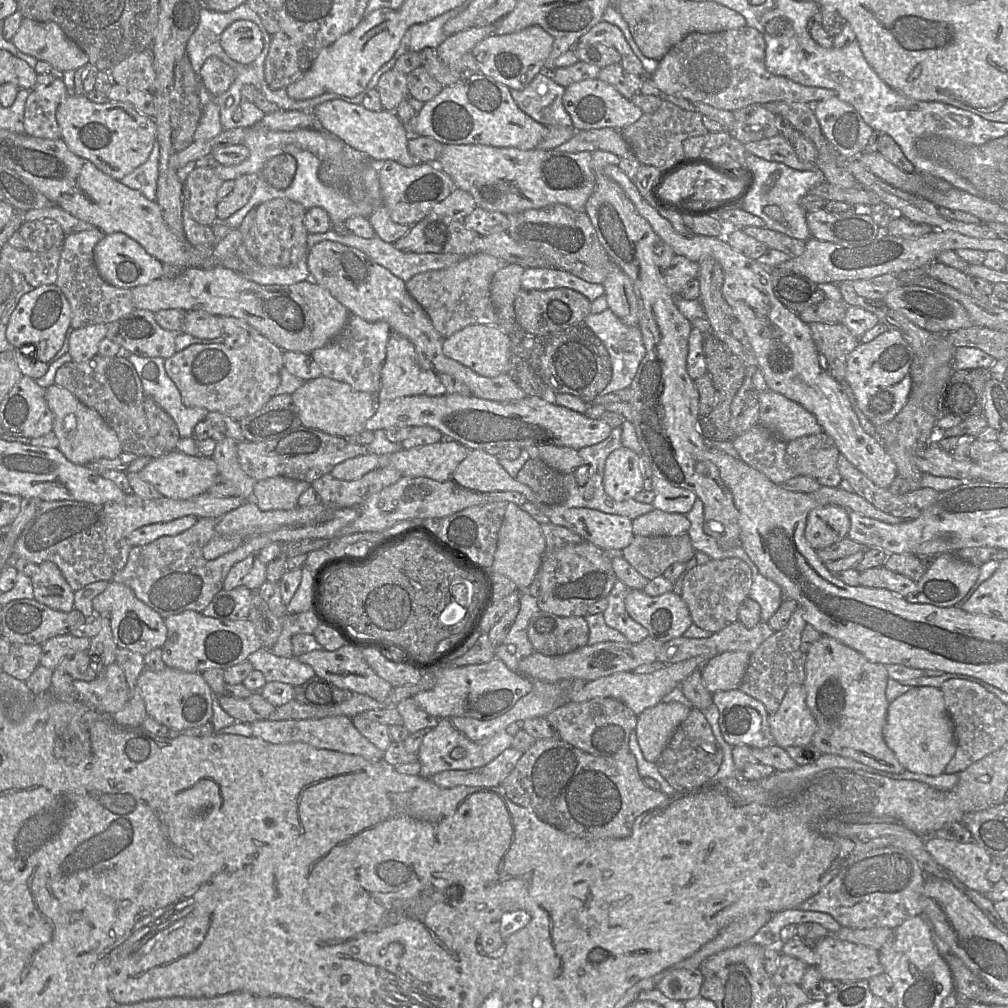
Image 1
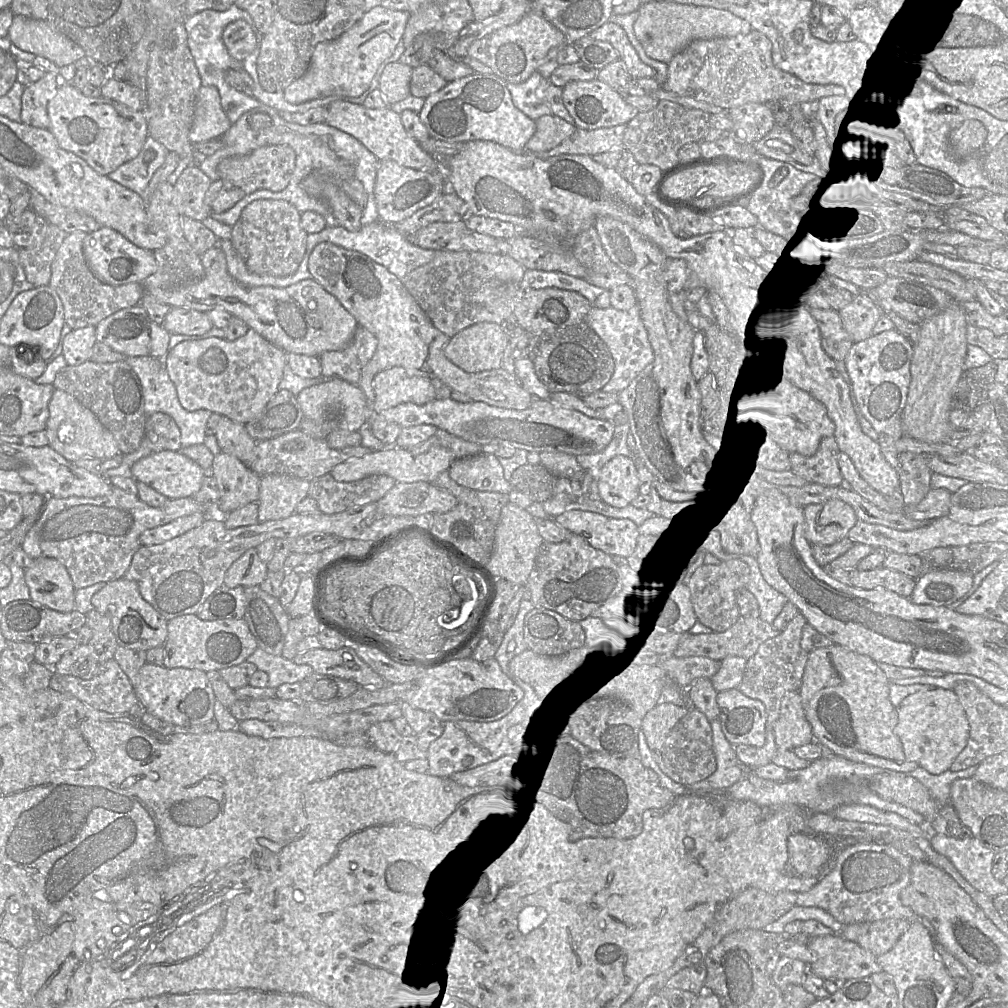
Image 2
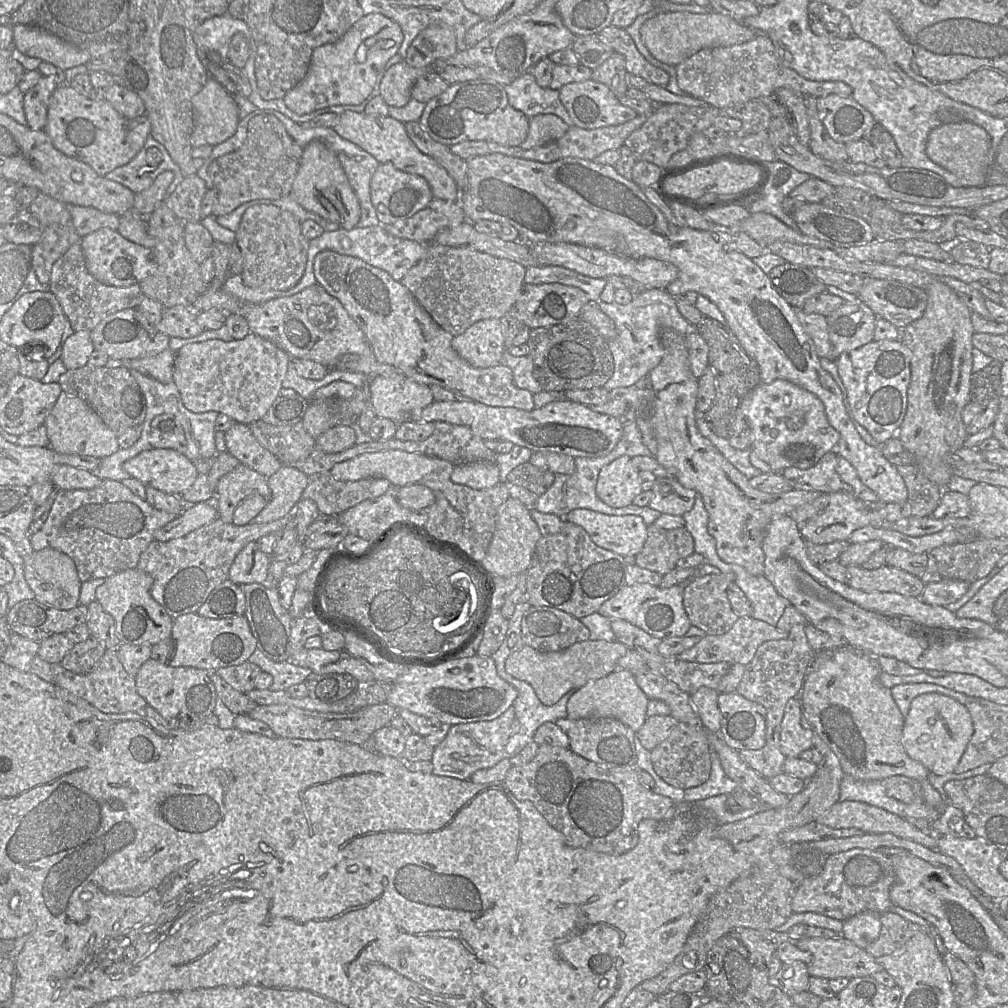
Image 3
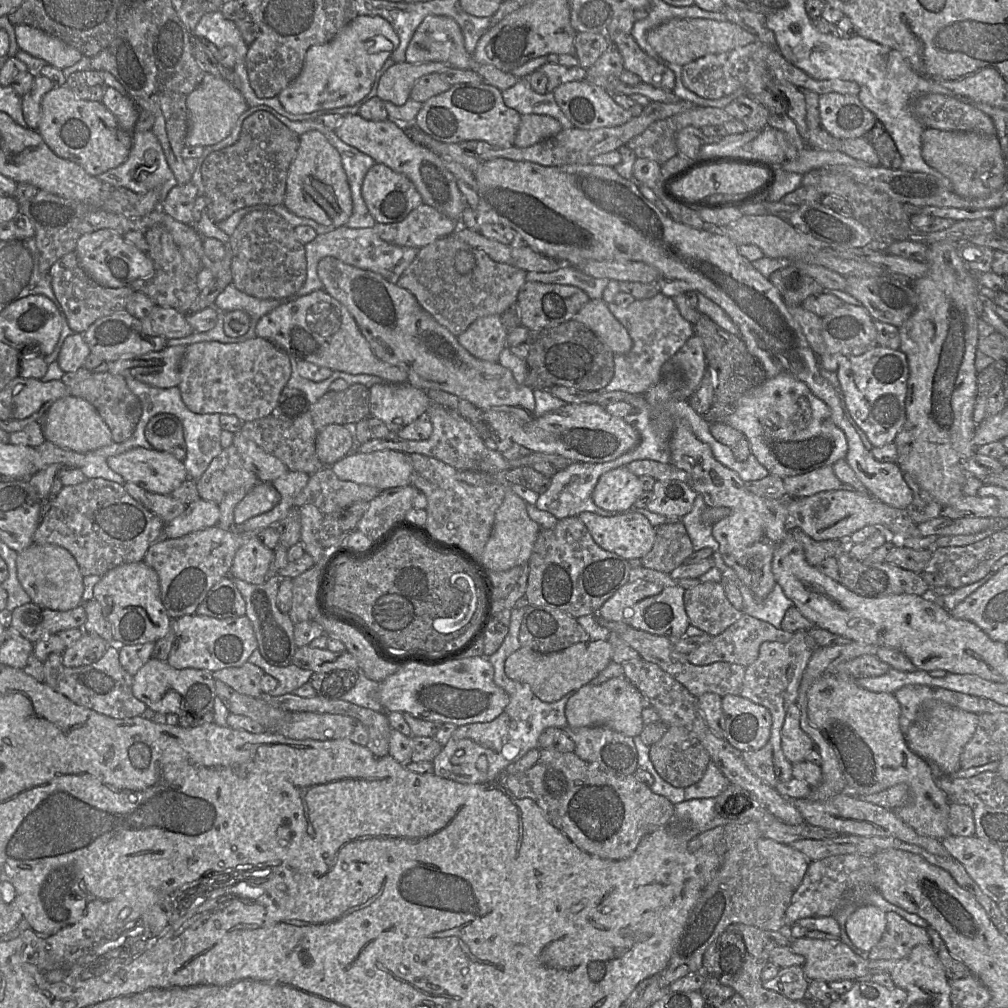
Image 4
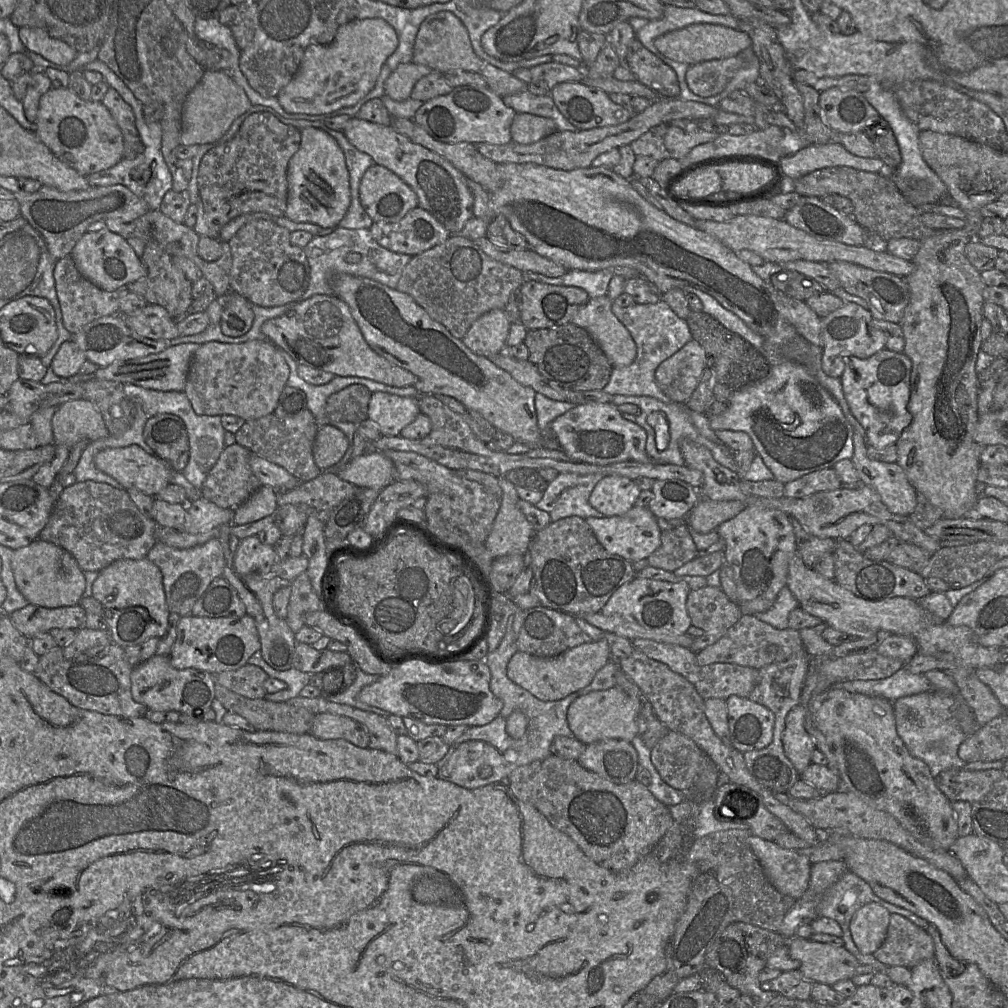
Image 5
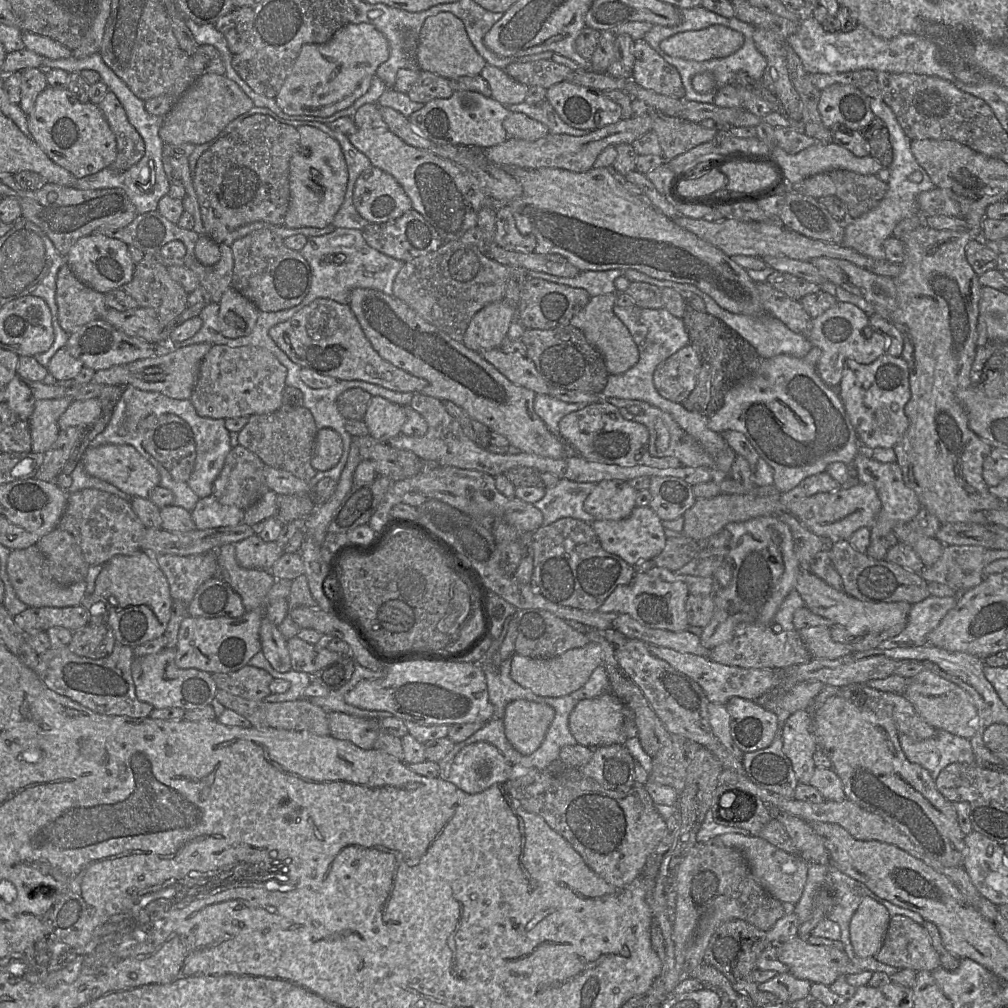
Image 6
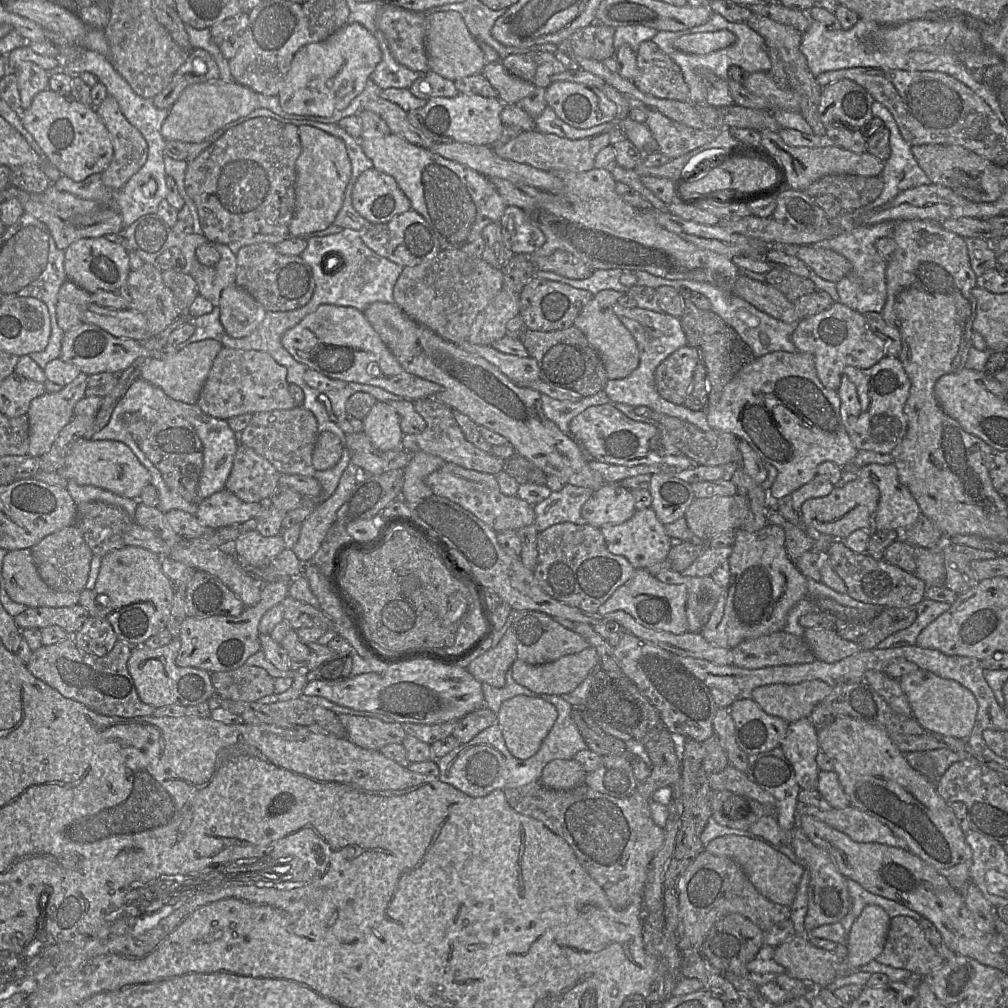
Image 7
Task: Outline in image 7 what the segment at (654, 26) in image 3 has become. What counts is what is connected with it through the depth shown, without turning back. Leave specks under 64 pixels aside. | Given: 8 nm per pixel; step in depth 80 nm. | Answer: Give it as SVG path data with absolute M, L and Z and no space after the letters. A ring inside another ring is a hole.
M729 30L693 33L678 38L674 47L687 54L709 54L726 48L736 41L736 35Z

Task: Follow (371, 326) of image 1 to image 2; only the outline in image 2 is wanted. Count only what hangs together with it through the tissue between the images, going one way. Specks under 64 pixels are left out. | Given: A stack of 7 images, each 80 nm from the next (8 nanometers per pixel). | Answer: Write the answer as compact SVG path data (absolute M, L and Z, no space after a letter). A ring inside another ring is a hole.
M358 326L351 342L342 350L327 351L319 356L322 376L341 378L359 384L361 372L373 358L378 340L373 333Z

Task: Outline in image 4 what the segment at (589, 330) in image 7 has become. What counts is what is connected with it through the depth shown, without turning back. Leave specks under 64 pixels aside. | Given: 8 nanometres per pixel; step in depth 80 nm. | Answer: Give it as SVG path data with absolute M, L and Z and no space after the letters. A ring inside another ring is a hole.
M602 298L590 299L590 301L580 309L573 319L590 328L614 354L626 354L631 350L632 339L628 331L610 312L608 304Z

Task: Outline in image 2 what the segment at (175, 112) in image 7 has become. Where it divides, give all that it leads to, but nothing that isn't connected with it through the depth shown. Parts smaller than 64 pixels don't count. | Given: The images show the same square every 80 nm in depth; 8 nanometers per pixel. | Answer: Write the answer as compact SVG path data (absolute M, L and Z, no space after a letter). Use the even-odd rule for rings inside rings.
M202 86L195 103L194 122L189 139L192 144L220 140L232 123L221 106L221 97L215 86Z

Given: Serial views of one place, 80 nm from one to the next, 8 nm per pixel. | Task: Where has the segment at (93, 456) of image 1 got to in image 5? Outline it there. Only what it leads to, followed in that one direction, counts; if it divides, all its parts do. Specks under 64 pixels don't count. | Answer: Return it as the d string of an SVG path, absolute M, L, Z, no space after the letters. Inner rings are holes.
M72 400L56 408L52 418L54 445L72 448L81 440L106 438L109 432L102 414L88 400Z

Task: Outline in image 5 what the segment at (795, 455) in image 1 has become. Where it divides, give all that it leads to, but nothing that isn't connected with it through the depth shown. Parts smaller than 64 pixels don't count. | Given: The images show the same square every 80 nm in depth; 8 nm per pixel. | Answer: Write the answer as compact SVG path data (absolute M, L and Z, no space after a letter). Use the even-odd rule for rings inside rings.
M833 468L821 469L784 484L784 497L802 498L820 491L836 490L841 480Z

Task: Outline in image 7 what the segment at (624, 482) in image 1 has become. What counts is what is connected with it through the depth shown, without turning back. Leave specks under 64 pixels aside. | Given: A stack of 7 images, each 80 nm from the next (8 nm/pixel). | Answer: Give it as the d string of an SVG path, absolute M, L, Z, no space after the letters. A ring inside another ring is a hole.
M606 483L593 492L582 505L581 516L587 524L600 529L604 525L622 524L635 513L632 491L620 483Z

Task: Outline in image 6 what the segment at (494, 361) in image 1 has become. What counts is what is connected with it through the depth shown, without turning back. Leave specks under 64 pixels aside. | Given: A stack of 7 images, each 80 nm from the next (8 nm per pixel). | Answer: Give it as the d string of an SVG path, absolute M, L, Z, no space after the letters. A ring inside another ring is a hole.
M505 300L493 302L475 314L462 343L474 351L500 348L516 317L517 308Z

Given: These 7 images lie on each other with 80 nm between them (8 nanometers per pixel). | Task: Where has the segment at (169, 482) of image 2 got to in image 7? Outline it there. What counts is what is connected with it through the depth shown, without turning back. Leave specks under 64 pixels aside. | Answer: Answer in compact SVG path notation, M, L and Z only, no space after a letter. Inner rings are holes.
M78 439L57 471L62 477L80 485L98 487L124 498L138 499L142 489L151 482L150 472L140 463L131 449L114 440Z

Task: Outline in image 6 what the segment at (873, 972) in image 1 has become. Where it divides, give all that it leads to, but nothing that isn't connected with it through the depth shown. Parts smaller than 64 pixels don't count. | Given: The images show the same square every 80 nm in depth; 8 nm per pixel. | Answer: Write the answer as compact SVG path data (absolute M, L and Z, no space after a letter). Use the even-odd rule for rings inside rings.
M798 935L779 944L777 956L796 978L827 986L838 977L846 976L845 967L850 962L845 951L810 944Z

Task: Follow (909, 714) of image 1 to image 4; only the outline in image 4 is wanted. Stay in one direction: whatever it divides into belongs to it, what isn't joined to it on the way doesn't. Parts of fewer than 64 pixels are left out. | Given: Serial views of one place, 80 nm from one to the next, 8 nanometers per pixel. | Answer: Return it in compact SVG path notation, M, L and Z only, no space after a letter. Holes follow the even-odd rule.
M933 703L925 709L921 718L908 728L904 735L906 744L913 753L934 763L943 775L952 774L960 769L960 755L975 732L977 715L943 703Z

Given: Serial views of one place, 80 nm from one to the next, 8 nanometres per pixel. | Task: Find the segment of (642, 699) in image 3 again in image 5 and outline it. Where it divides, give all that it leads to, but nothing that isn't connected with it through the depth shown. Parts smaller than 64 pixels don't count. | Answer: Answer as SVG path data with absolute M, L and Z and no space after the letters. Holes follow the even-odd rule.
M617 686L577 697L567 712L569 728L574 737L585 745L606 739L631 742L638 735L637 717L637 703Z

